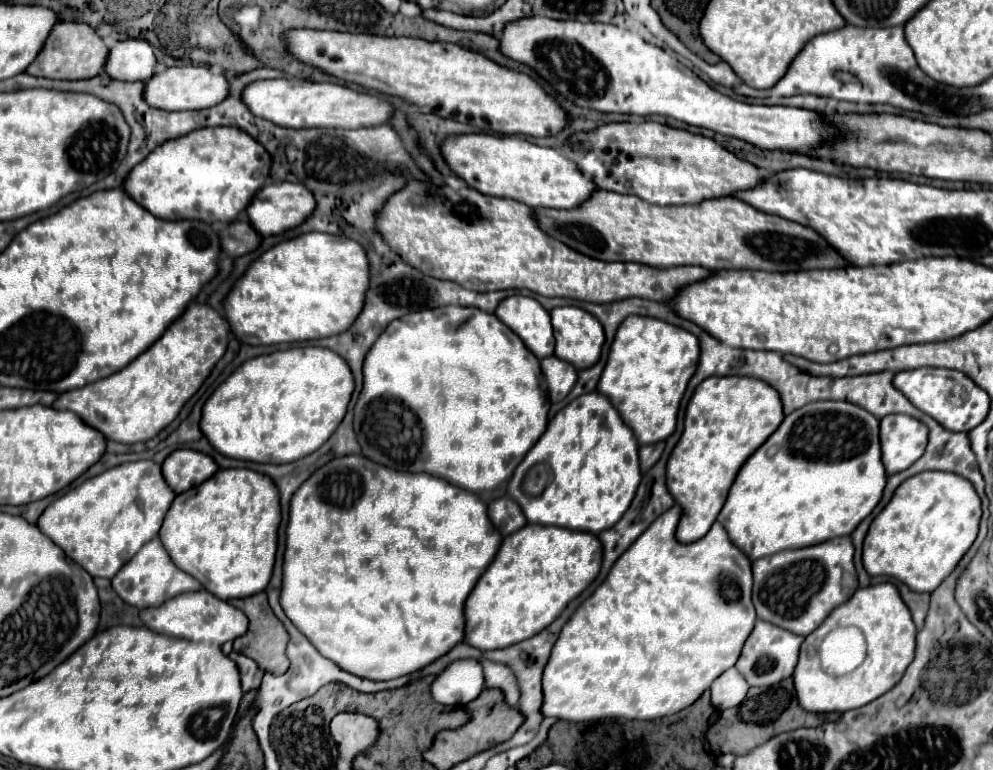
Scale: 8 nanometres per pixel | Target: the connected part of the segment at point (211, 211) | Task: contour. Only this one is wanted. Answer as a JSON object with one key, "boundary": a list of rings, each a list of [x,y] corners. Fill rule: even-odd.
{"boundary":[[[204,128],[158,146],[144,162],[128,172],[124,178],[124,190],[136,204],[162,220],[202,220],[208,224],[228,224],[248,208],[248,202],[264,186],[268,174],[270,156],[258,142],[254,142],[252,136],[238,128]]]}

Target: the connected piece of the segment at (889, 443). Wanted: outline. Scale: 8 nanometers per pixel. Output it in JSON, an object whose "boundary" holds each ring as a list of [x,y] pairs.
{"boundary":[[[890,414],[880,420],[882,462],[888,474],[912,466],[928,444],[928,428],[912,416]]]}

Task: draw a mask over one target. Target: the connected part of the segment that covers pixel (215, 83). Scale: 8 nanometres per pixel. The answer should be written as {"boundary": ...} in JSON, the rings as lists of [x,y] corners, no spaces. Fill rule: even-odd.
{"boundary":[[[174,66],[156,72],[144,84],[144,100],[152,108],[160,110],[200,110],[222,102],[228,96],[228,82],[222,74],[216,74],[204,66]]]}

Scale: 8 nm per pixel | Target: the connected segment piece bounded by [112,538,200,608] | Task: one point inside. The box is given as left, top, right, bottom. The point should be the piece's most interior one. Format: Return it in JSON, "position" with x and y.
{"position":[149,579]}

